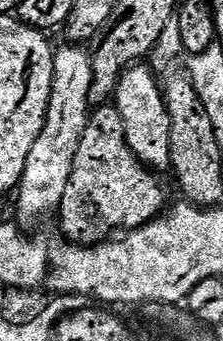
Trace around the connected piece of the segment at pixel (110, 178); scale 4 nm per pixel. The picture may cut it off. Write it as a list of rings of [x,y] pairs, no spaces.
[[[116,106],[98,107],[90,114],[59,208],[60,234],[70,243],[103,243],[114,233],[142,227],[166,210],[165,187],[156,179],[125,140],[123,121]]]

